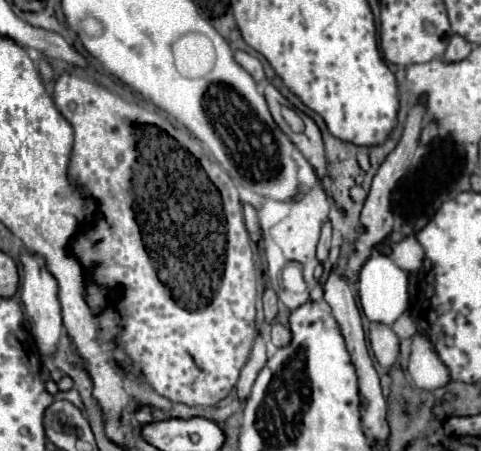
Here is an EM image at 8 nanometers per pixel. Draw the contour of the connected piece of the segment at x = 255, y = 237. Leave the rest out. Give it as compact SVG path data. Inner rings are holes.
M244 204L244 222L246 222L246 228L248 228L248 234L250 234L252 242L258 246L260 238L262 238L262 230L260 230L258 212L250 204Z

